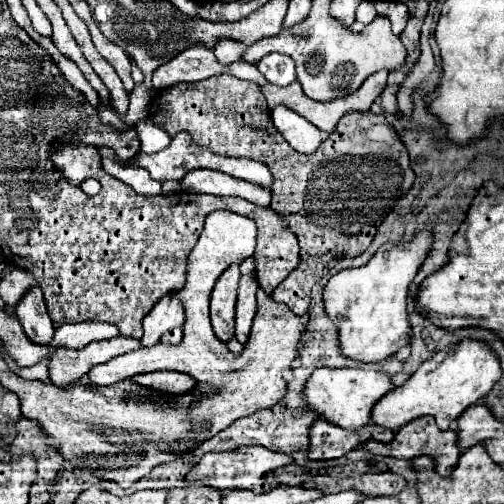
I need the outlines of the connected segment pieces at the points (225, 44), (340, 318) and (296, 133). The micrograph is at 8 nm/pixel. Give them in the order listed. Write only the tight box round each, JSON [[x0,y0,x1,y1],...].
[[214,39,246,65],[324,231,432,363],[270,107,322,153]]

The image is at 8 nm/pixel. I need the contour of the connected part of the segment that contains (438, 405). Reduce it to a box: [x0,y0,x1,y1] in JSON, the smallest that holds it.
[372,339,502,431]

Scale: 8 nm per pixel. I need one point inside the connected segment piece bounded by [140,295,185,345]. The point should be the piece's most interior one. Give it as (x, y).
(168, 313)

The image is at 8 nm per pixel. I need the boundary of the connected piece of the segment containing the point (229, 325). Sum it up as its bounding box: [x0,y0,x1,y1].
[210,265,240,341]

